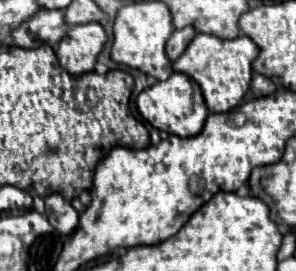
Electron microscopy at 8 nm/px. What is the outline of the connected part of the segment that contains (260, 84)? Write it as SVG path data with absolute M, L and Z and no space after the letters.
M255 74L253 80L251 80L251 90L253 90L255 96L269 96L269 94L275 92L275 84L267 76Z

